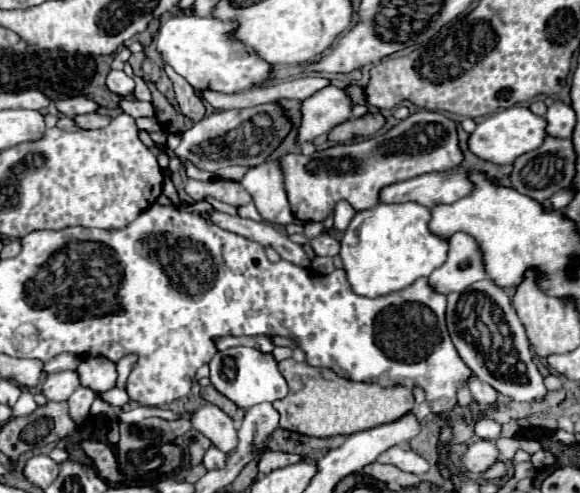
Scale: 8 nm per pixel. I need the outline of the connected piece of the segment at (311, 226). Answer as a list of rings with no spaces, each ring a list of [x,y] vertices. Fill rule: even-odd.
[[[331,214],[325,222],[307,222],[305,224],[305,230],[303,230],[303,234],[311,240],[311,238],[315,238],[315,236],[319,236],[321,232],[325,232],[325,230],[329,230],[329,228],[333,228],[333,214]]]

